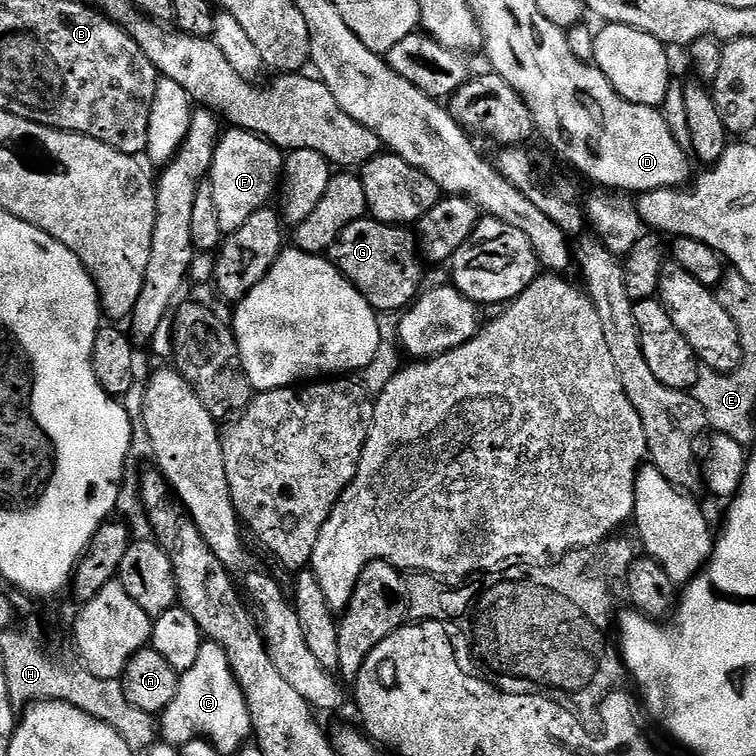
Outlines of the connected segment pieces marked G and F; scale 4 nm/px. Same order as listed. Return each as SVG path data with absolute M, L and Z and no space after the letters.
M371 218L350 222L330 245L326 256L377 313L403 313L422 291L420 283L424 280L425 265L418 251L418 241L407 227L383 224Z
M241 128L225 131L220 137L210 179L214 190L214 203L218 206L218 226L225 234L238 230L250 214L265 207L268 200L277 195L278 185L284 175L285 153L275 148L269 140L264 140L253 132Z

